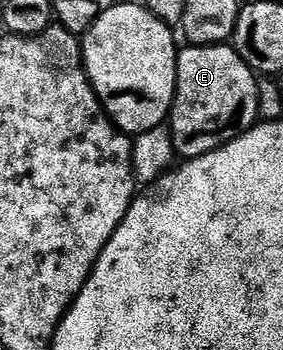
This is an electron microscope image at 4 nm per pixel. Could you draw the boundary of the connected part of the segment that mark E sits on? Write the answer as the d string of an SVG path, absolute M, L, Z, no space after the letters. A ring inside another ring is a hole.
M229 43L183 47L178 54L178 85L168 117L168 131L175 153L182 158L206 156L247 128L253 128L259 119L257 79L254 69L242 61L238 51Z

